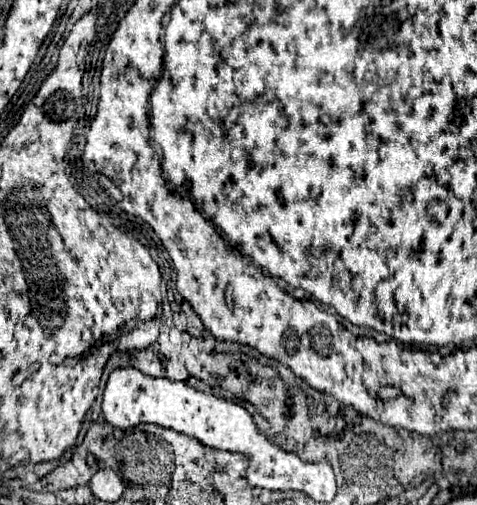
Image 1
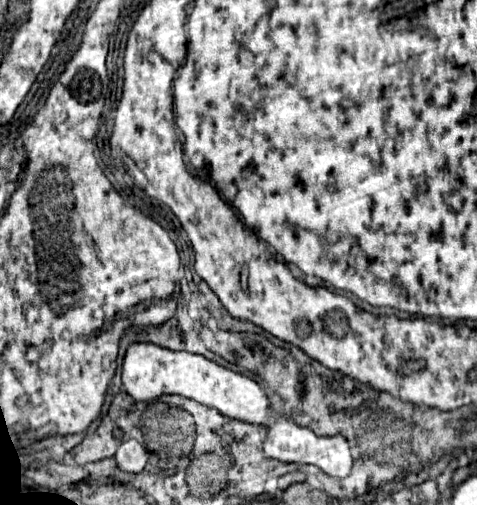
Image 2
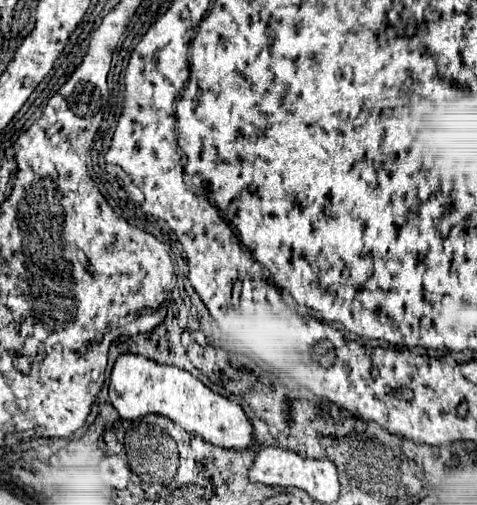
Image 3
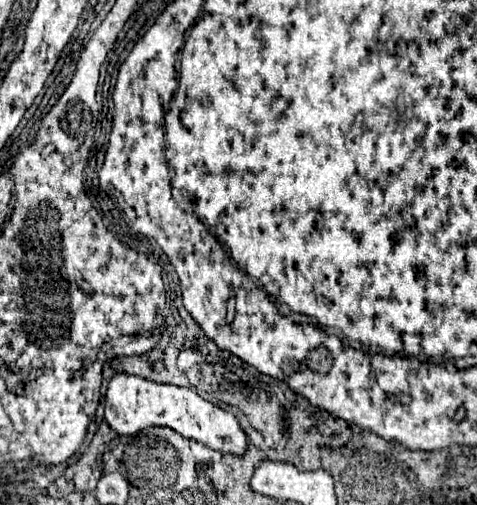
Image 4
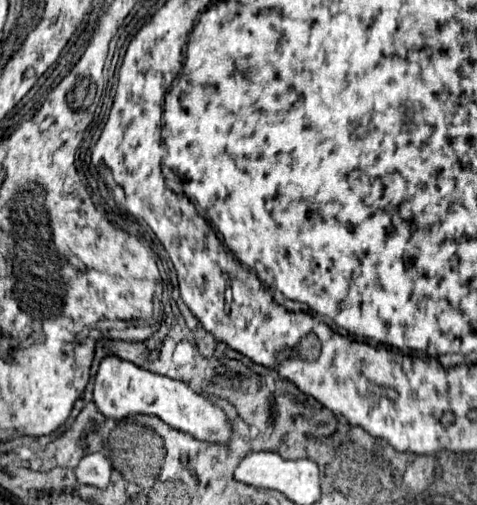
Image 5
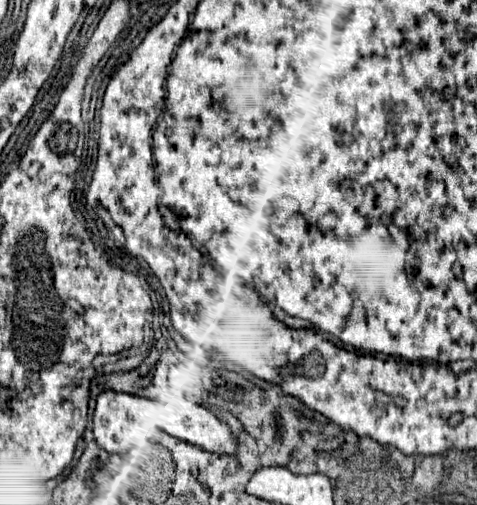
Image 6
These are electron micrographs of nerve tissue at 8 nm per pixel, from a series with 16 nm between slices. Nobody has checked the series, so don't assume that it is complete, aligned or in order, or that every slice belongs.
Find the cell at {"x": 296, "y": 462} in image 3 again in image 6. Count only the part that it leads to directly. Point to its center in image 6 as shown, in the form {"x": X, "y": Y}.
{"x": 311, "y": 495}

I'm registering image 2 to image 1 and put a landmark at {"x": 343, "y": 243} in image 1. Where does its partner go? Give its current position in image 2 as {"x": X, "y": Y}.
{"x": 360, "y": 229}

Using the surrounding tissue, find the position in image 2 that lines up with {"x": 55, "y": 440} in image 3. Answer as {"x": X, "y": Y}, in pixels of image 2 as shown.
{"x": 69, "y": 437}

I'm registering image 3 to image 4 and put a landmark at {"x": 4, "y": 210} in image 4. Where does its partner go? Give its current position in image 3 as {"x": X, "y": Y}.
{"x": 4, "y": 189}

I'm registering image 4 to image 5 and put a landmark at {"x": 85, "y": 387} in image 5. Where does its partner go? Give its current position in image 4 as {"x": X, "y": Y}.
{"x": 96, "y": 410}

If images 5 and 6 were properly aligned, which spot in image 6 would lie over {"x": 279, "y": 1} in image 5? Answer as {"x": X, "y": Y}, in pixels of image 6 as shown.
{"x": 243, "y": 26}

